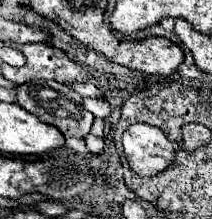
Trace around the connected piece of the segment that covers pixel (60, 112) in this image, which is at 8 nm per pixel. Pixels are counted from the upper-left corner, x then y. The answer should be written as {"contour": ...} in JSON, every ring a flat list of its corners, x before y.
{"contour":[[35,80,35,82,23,84,23,86,17,88,17,100,19,100,21,108,25,108,27,112,35,114,45,124,53,124,59,132,63,132,65,144,71,150,85,152,89,156,89,150,85,146,83,136,91,130,91,124,93,124,95,116,89,110,85,110,85,106,81,104,81,100,83,100,81,94,77,94,69,86,65,86,61,82,55,82,55,80]]}

